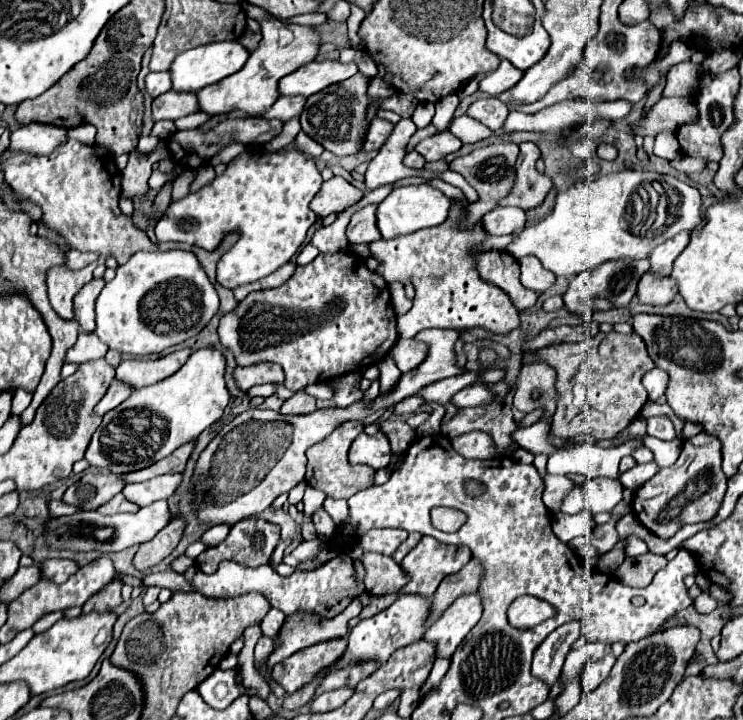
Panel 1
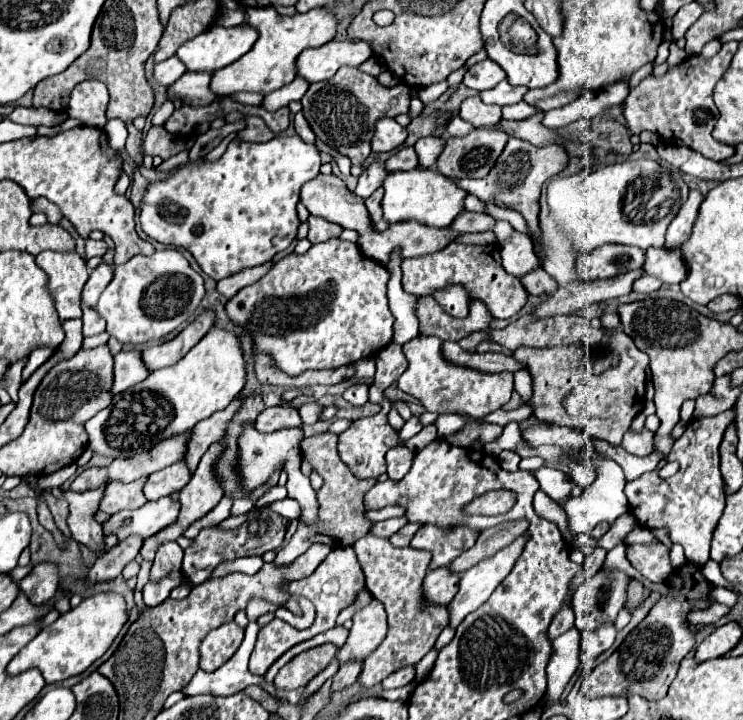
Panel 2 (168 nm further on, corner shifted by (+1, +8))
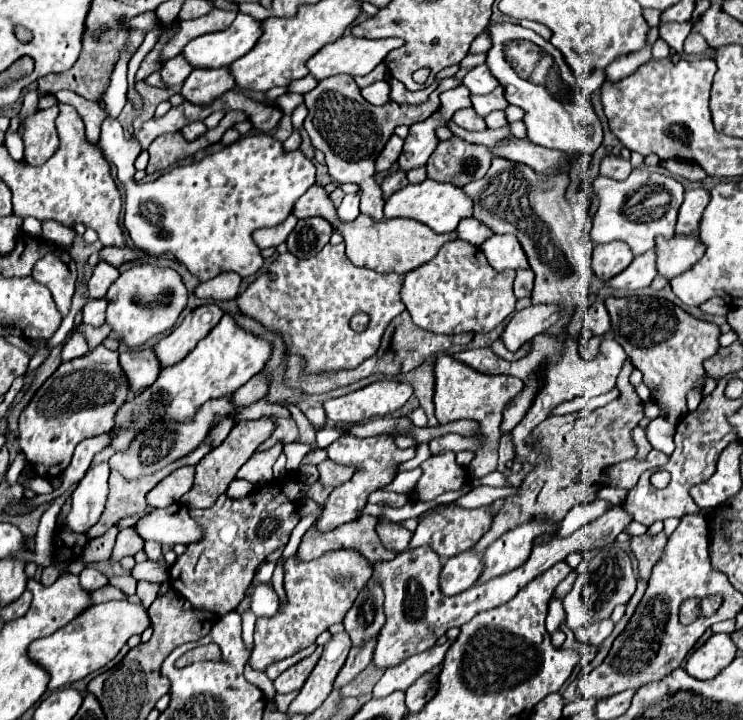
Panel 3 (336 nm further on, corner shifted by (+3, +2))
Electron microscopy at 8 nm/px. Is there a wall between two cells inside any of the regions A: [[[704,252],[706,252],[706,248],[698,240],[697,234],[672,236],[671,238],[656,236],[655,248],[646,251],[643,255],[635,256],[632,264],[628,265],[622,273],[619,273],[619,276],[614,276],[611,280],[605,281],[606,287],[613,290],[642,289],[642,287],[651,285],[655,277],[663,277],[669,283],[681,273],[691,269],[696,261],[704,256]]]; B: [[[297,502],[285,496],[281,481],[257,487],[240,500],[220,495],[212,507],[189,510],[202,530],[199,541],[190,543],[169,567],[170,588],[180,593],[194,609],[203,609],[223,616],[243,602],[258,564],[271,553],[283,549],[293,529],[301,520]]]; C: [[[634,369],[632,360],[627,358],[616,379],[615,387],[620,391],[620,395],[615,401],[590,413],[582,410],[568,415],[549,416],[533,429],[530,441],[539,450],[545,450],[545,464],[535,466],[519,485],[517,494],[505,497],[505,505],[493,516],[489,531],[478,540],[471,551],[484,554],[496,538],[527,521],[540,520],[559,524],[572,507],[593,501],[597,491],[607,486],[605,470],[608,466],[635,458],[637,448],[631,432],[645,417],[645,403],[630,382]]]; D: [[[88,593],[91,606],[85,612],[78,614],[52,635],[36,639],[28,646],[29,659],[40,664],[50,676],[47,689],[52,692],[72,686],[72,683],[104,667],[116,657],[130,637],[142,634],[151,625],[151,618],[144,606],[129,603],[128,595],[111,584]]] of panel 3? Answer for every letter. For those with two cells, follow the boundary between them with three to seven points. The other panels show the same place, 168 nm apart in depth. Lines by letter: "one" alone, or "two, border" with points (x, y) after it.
A: two, border (655, 248), (655, 262), (657, 276)
B: one
C: one
D: two, border (126, 600), (123, 598), (120, 600), (112, 599), (106, 602), (91, 604)

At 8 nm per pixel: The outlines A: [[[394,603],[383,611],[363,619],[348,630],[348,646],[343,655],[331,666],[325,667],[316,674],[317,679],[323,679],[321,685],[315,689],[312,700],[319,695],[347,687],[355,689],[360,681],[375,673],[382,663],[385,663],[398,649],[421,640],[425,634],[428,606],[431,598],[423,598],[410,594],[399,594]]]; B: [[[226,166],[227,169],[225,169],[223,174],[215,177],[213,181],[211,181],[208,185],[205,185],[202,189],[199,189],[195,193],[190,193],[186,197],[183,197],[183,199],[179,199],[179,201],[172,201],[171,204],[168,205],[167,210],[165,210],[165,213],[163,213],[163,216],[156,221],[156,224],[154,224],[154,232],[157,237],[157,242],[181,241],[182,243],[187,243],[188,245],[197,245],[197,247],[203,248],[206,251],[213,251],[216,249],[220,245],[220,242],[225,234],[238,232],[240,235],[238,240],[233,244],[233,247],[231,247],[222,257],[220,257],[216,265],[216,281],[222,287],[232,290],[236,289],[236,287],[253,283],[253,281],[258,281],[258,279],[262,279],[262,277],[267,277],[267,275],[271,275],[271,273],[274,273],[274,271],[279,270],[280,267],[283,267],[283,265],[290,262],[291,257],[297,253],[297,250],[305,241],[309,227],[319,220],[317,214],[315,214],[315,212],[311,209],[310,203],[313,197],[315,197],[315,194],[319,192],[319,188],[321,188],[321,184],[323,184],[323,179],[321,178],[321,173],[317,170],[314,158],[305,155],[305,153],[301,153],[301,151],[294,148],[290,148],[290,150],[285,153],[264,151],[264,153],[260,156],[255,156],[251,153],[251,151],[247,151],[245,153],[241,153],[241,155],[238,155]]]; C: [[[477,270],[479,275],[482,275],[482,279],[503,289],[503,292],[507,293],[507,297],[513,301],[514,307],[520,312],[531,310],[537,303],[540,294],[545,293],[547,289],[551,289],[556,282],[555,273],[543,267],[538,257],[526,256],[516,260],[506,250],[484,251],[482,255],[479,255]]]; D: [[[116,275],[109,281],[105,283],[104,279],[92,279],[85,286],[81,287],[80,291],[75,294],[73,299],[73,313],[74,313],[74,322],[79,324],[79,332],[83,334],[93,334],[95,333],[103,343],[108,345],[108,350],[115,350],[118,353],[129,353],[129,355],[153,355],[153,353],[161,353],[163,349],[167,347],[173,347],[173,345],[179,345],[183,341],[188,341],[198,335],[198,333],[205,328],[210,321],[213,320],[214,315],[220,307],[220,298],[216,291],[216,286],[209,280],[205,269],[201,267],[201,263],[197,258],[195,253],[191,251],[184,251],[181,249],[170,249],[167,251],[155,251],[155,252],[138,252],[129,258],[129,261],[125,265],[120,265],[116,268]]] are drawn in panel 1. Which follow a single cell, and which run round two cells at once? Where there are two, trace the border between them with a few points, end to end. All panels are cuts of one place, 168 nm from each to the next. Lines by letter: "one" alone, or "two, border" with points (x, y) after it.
A: two, border (381, 663), (377, 660), (357, 662), (334, 670), (322, 678)
B: one
C: two, border (518, 260), (520, 282), (539, 294)
D: two, border (106, 283), (95, 299), (94, 332)

